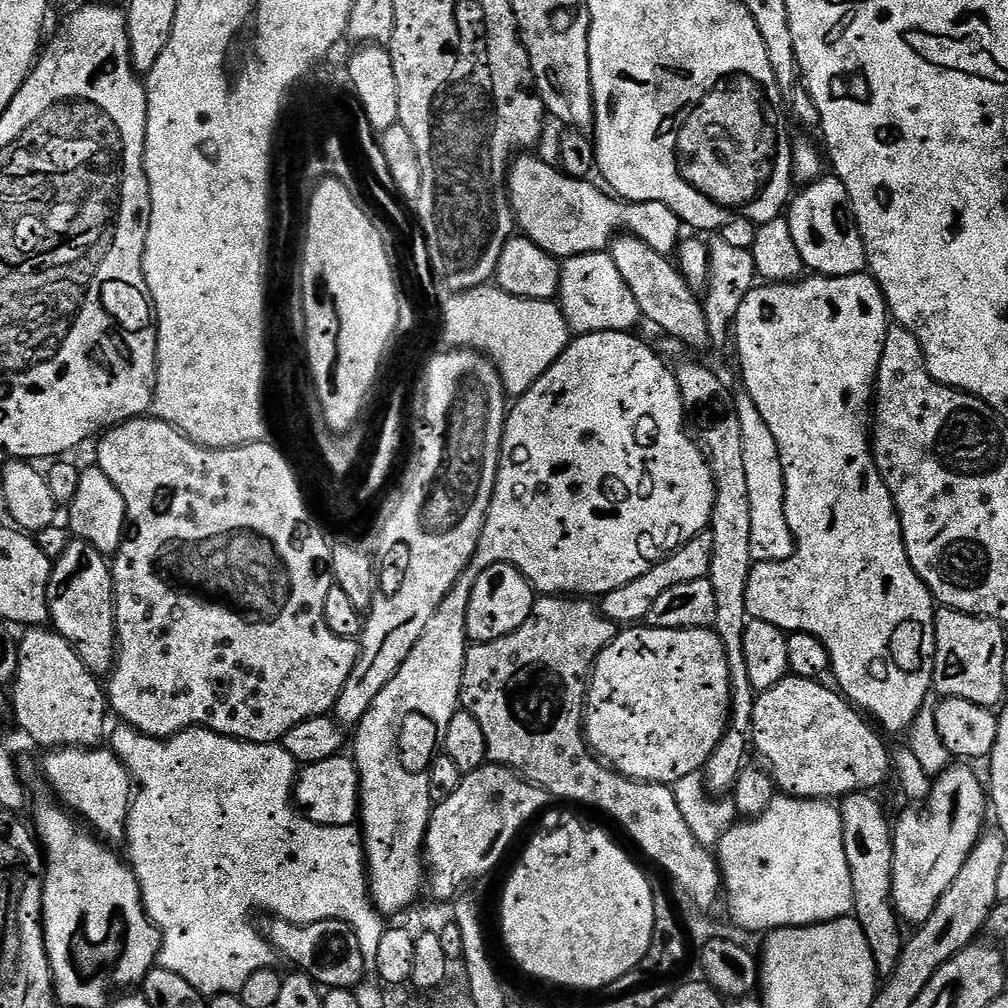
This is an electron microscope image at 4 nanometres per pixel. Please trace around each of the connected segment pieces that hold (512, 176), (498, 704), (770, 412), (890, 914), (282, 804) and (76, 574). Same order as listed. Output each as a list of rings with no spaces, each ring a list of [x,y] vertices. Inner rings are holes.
[[[532,154],[521,155],[511,165],[506,177],[515,223],[524,227],[521,228],[523,235],[551,256],[567,258],[602,252],[621,234],[636,236],[666,257],[677,251],[682,240],[682,221],[668,204],[625,202],[613,198],[603,187],[595,188],[594,185],[592,180],[566,176],[559,167],[547,164]]]
[[[544,594],[537,599],[530,618],[526,618],[526,622],[522,622],[522,626],[518,626],[518,630],[514,630],[510,634],[506,634],[497,640],[490,642],[482,642],[481,644],[473,643],[472,649],[462,656],[464,662],[464,673],[462,674],[462,690],[460,691],[460,703],[463,711],[474,714],[474,718],[478,718],[478,726],[482,726],[482,732],[486,734],[486,748],[488,750],[488,760],[494,764],[500,764],[504,768],[515,770],[524,779],[529,780],[531,784],[536,784],[539,788],[543,788],[549,797],[560,800],[573,800],[576,804],[585,804],[588,808],[601,808],[608,816],[613,816],[626,831],[632,835],[632,840],[663,870],[669,877],[680,883],[680,888],[685,893],[687,899],[693,900],[699,908],[712,910],[716,904],[716,899],[722,896],[722,873],[720,865],[714,859],[713,853],[707,848],[703,848],[698,842],[698,838],[694,838],[694,834],[690,834],[690,826],[686,824],[686,818],[682,816],[682,810],[678,810],[678,798],[675,791],[667,784],[647,784],[645,780],[631,780],[630,777],[617,772],[615,768],[609,766],[605,761],[601,760],[595,752],[588,746],[588,738],[586,735],[586,709],[588,707],[588,685],[592,679],[592,668],[596,664],[597,658],[602,654],[605,646],[616,637],[618,631],[617,625],[604,617],[604,613],[591,599],[588,598],[569,598],[564,594]]]
[[[859,272],[853,276],[822,276],[819,274],[809,275],[807,278],[801,278],[791,282],[764,282],[756,286],[745,296],[740,308],[738,308],[736,321],[734,323],[734,345],[735,356],[740,359],[740,370],[742,373],[742,381],[744,380],[743,391],[754,402],[754,406],[758,406],[758,414],[762,414],[762,419],[766,421],[766,426],[770,426],[770,434],[774,434],[774,438],[778,442],[778,454],[782,458],[782,466],[784,467],[784,481],[786,482],[786,498],[784,505],[786,506],[786,522],[790,526],[793,536],[796,538],[796,546],[791,553],[792,556],[789,560],[772,560],[767,562],[756,562],[752,565],[752,571],[749,574],[749,581],[746,582],[746,610],[749,617],[753,620],[765,620],[774,626],[778,626],[783,632],[805,632],[806,634],[814,634],[818,638],[818,642],[822,642],[822,646],[826,646],[826,650],[832,659],[832,666],[830,669],[831,675],[836,675],[835,683],[838,685],[839,691],[861,713],[867,714],[885,733],[888,732],[904,732],[916,720],[916,715],[920,712],[920,707],[924,704],[924,699],[928,696],[928,691],[933,691],[934,685],[932,682],[932,675],[934,674],[934,658],[936,657],[936,614],[938,611],[937,605],[934,603],[934,597],[928,591],[928,585],[922,582],[922,578],[914,570],[914,566],[908,557],[906,550],[906,542],[902,534],[902,526],[900,525],[900,516],[896,513],[896,502],[890,494],[890,490],[884,485],[884,478],[880,475],[879,470],[876,468],[876,460],[872,456],[872,445],[870,443],[870,405],[874,400],[874,393],[876,390],[876,375],[878,374],[878,366],[882,362],[882,346],[886,342],[886,334],[890,327],[890,313],[888,311],[888,303],[884,301],[884,295],[880,287],[876,285],[876,281],[872,279],[871,275]]]
[[[854,792],[851,793],[839,801],[838,807],[840,809],[840,817],[842,818],[842,836],[844,838],[844,845],[846,846],[846,862],[850,866],[850,882],[852,883],[852,912],[854,913],[854,919],[862,926],[862,934],[866,934],[866,942],[870,946],[870,954],[874,954],[874,966],[877,973],[881,977],[887,978],[894,974],[894,970],[898,966],[898,962],[902,958],[902,950],[906,943],[905,933],[900,933],[902,929],[901,921],[896,915],[896,907],[892,904],[892,833],[894,831],[893,825],[888,824],[888,816],[884,813],[884,808],[875,800],[875,795],[868,792]]]
[[[120,726],[120,729],[112,736],[110,746],[117,756],[123,760],[124,765],[128,767],[132,774],[133,781],[138,785],[138,795],[132,801],[132,810],[128,815],[128,831],[126,833],[126,845],[128,844],[127,855],[130,857],[130,863],[133,872],[135,872],[138,882],[140,883],[140,893],[144,899],[144,909],[148,911],[148,917],[152,919],[152,923],[160,929],[162,933],[162,947],[158,957],[159,967],[170,970],[174,974],[178,974],[182,978],[186,978],[186,982],[190,982],[190,986],[194,986],[194,990],[198,990],[206,998],[215,998],[225,994],[238,994],[246,986],[246,982],[250,982],[250,974],[258,974],[258,970],[263,968],[273,967],[274,949],[268,942],[268,937],[263,931],[256,929],[256,924],[252,921],[252,915],[255,912],[272,912],[273,917],[281,920],[289,920],[295,924],[313,924],[314,922],[322,922],[323,920],[341,920],[346,922],[352,928],[356,929],[358,934],[358,942],[364,951],[365,961],[375,961],[378,954],[379,943],[382,942],[382,936],[386,927],[385,917],[376,911],[375,904],[372,903],[372,893],[370,891],[370,881],[368,879],[368,862],[364,858],[364,837],[359,827],[353,826],[351,828],[335,828],[334,826],[322,826],[318,822],[314,822],[310,817],[304,815],[299,807],[294,806],[294,789],[296,786],[296,779],[298,777],[298,762],[294,757],[284,748],[283,743],[277,742],[275,744],[255,744],[249,740],[235,740],[232,736],[219,736],[217,732],[212,732],[208,728],[188,728],[184,732],[180,732],[176,736],[169,736],[167,740],[160,740],[157,736],[146,736],[136,728],[129,728],[127,726]]]
[[[79,538],[73,539],[71,546],[66,550],[66,554],[62,554],[62,558],[55,561],[52,566],[52,577],[48,583],[48,615],[50,617],[51,627],[59,632],[62,638],[66,638],[66,642],[72,644],[72,649],[82,658],[82,662],[92,672],[93,676],[104,678],[111,673],[112,669],[116,667],[116,658],[118,655],[118,637],[116,635],[116,591],[112,588],[112,570],[105,553],[87,544],[85,540]]]

